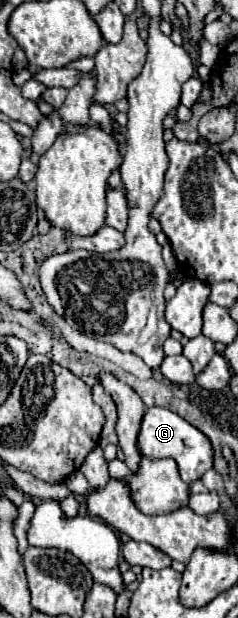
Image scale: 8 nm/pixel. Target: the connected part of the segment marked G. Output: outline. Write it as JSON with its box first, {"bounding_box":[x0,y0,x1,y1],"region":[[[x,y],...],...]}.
{"bounding_box":[138,408,214,484],"region":[[[148,408],[142,420],[142,428],[138,434],[138,448],[146,458],[158,460],[158,458],[172,458],[178,464],[180,476],[186,484],[192,484],[194,480],[200,480],[206,470],[214,464],[214,452],[210,440],[192,424],[188,424],[184,418],[180,418],[176,412],[168,408]]]}

